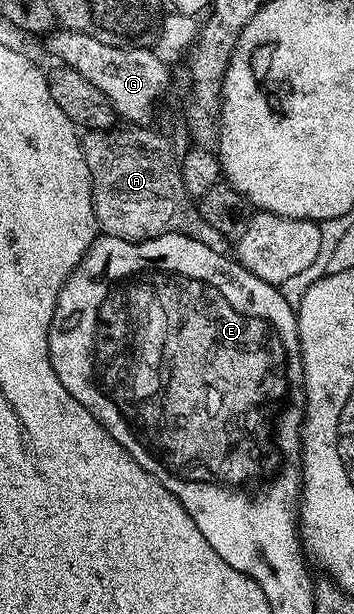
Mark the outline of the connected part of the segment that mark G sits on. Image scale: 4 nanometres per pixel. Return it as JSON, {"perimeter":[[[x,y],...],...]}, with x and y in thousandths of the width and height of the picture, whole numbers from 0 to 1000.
{"perimeter":[[[172,46],[144,52],[130,64],[138,83],[164,96],[178,107],[203,109],[232,125],[243,125],[260,138],[288,147],[299,158],[311,160],[314,169],[331,189],[373,204],[407,204],[429,187],[429,173],[452,161],[452,153],[475,142],[477,104],[458,101],[441,91],[438,81],[415,77],[339,77],[299,73],[297,68],[274,67],[251,55],[220,54],[192,46]]]}

